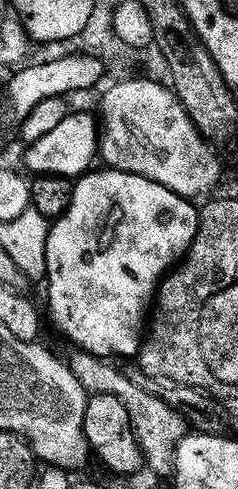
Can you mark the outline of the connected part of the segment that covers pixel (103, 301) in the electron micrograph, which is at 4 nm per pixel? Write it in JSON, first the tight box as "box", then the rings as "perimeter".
{"box":[44,168,197,356],"perimeter":[[[101,168],[102,170],[92,170],[89,172],[89,174],[84,174],[81,176],[80,179],[77,180],[76,184],[74,182],[74,185],[71,187],[70,190],[70,197],[67,204],[67,209],[64,210],[62,214],[60,214],[59,217],[55,219],[51,223],[50,229],[48,231],[48,239],[46,242],[46,252],[44,254],[45,256],[45,264],[47,266],[47,273],[46,273],[46,281],[48,280],[48,310],[50,313],[52,313],[52,322],[54,325],[57,326],[58,329],[61,330],[62,333],[65,334],[66,337],[69,338],[70,341],[73,342],[73,347],[87,350],[90,354],[95,354],[97,356],[108,356],[104,354],[132,354],[135,355],[137,351],[139,351],[141,345],[142,345],[142,333],[140,334],[140,329],[145,329],[146,326],[146,318],[144,322],[144,313],[148,310],[148,301],[153,301],[154,295],[157,293],[158,290],[158,283],[165,277],[164,269],[167,268],[168,265],[171,264],[172,261],[175,260],[176,257],[179,256],[180,253],[183,255],[185,251],[191,247],[192,241],[194,239],[194,235],[197,233],[196,230],[196,210],[191,201],[186,198],[181,198],[180,195],[175,194],[173,190],[169,190],[167,186],[162,185],[161,183],[155,182],[154,179],[148,179],[144,178],[140,174],[132,174],[130,171],[122,171],[122,170],[115,170],[111,168]]]}

